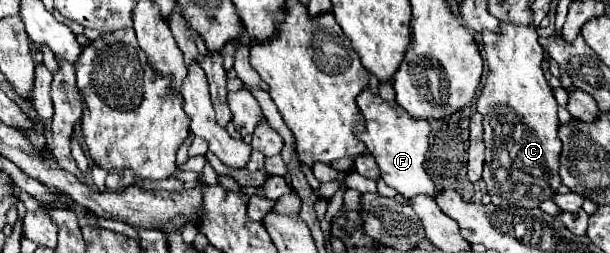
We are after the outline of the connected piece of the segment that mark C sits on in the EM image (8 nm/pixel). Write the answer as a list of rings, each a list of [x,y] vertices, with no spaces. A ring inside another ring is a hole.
[[[500,24],[500,32],[484,32],[482,42],[490,72],[476,98],[476,110],[484,116],[484,182],[488,194],[502,208],[538,208],[544,200],[556,196],[562,184],[558,174],[562,152],[562,140],[558,138],[558,102],[540,68],[544,48],[532,24],[528,28]],[[494,158],[510,158],[510,162],[494,170]]]

